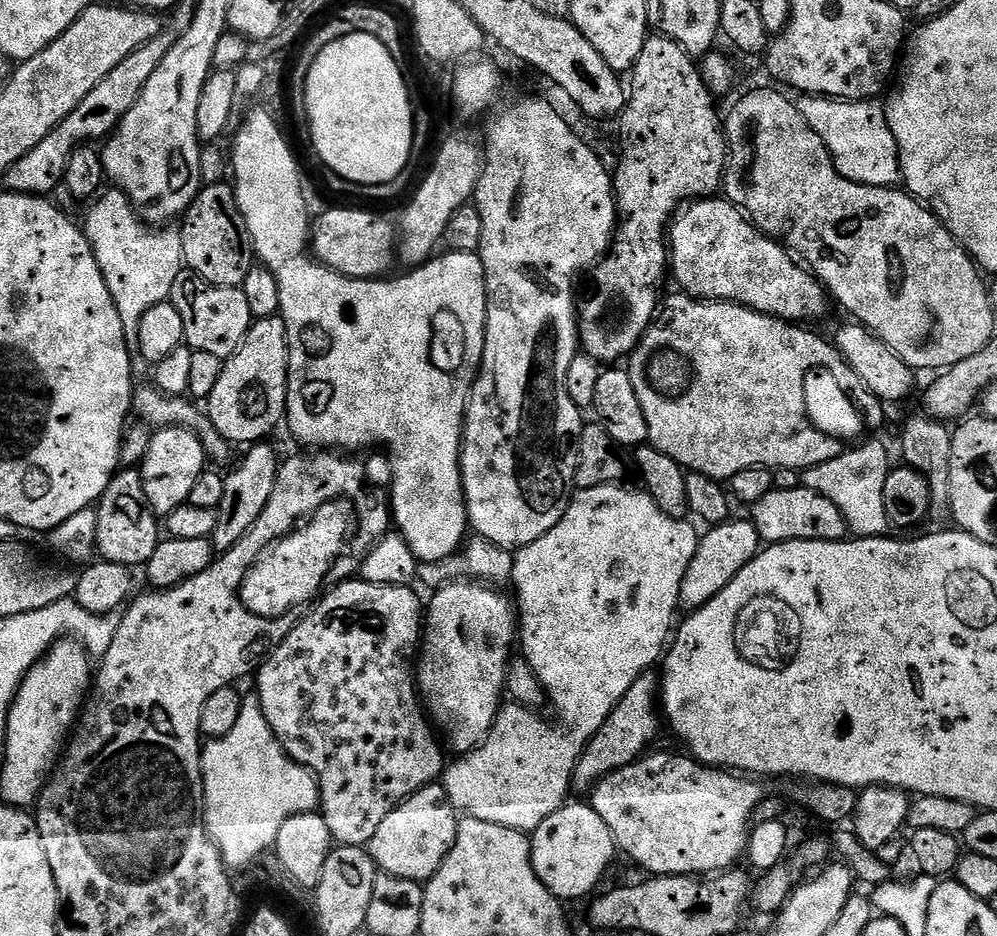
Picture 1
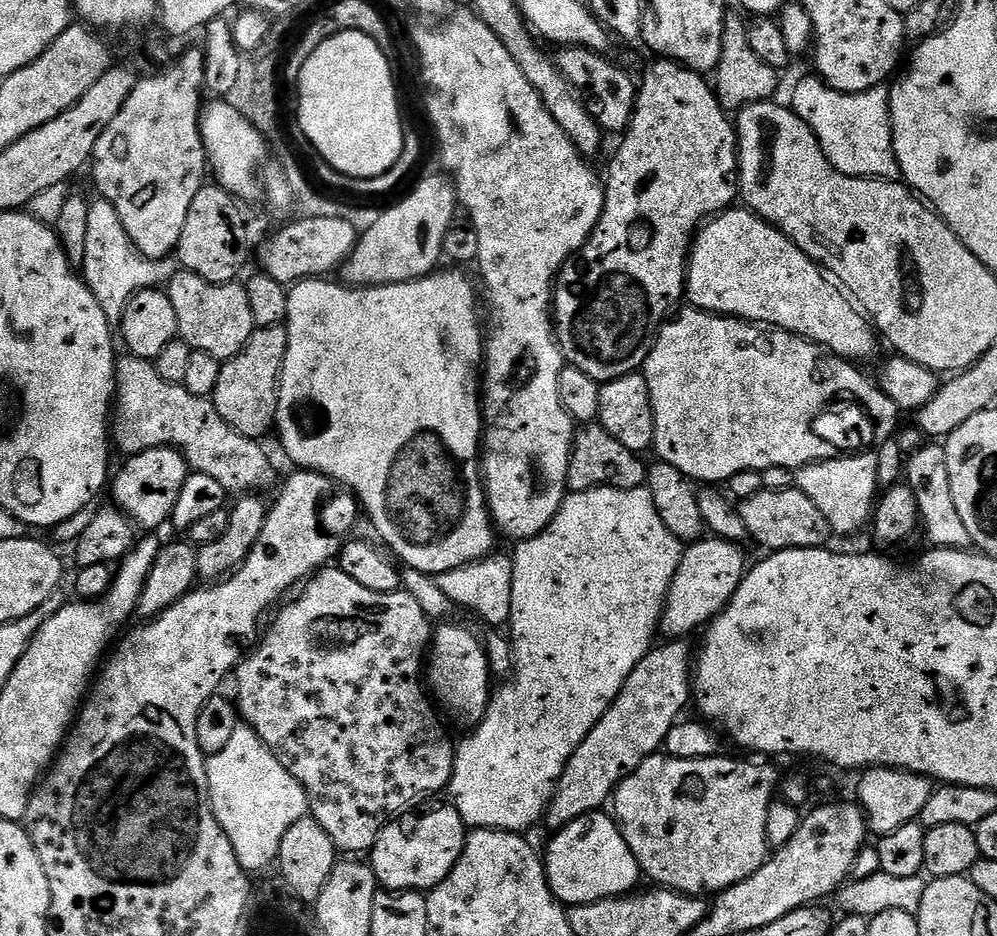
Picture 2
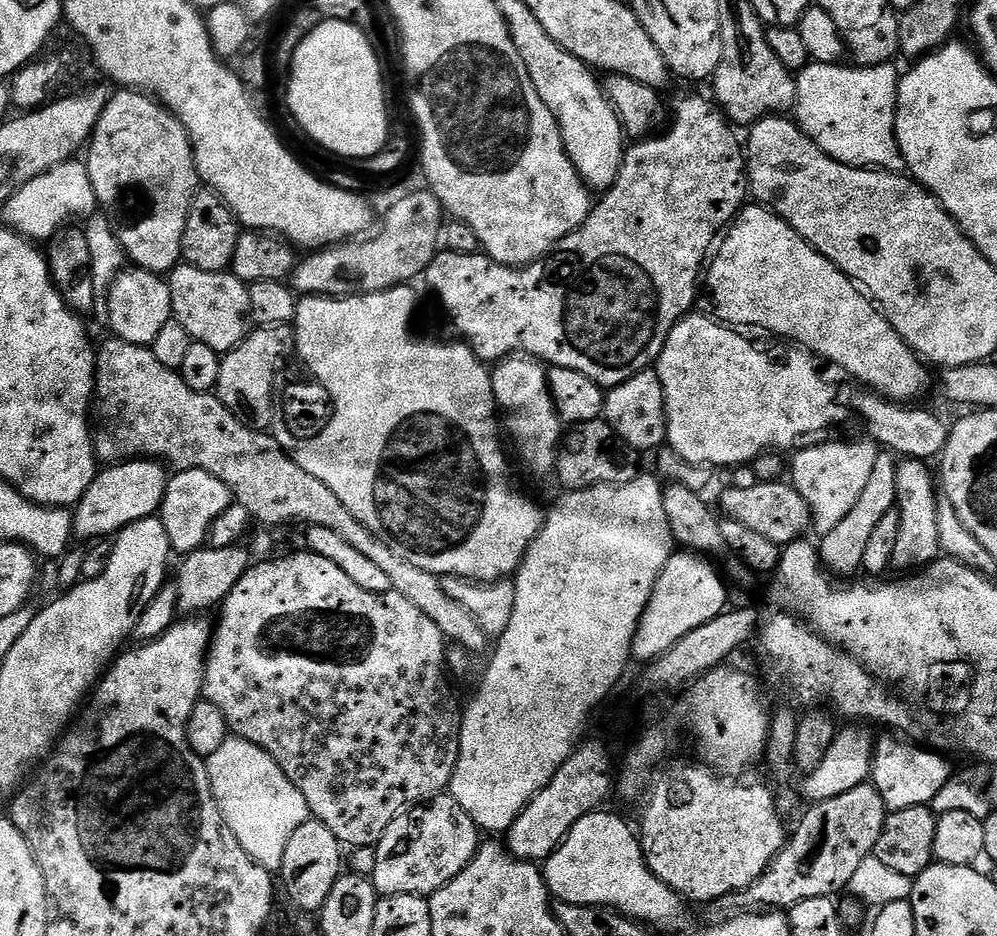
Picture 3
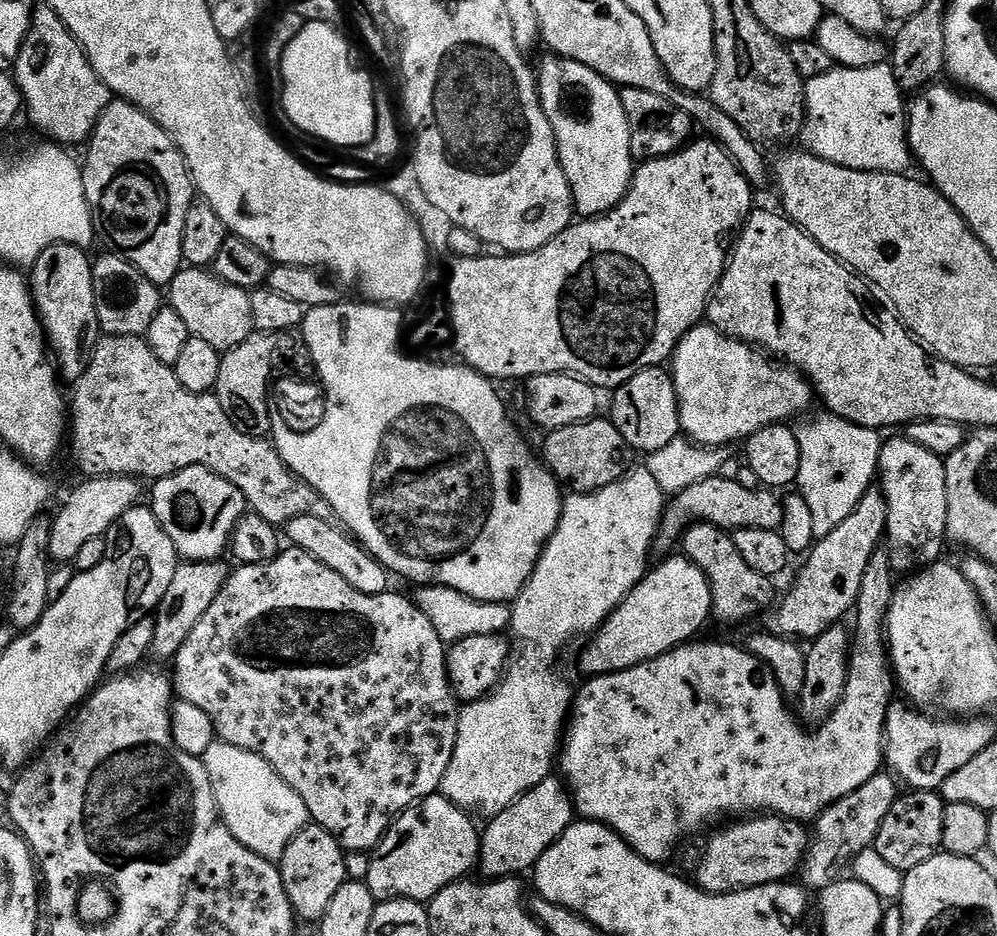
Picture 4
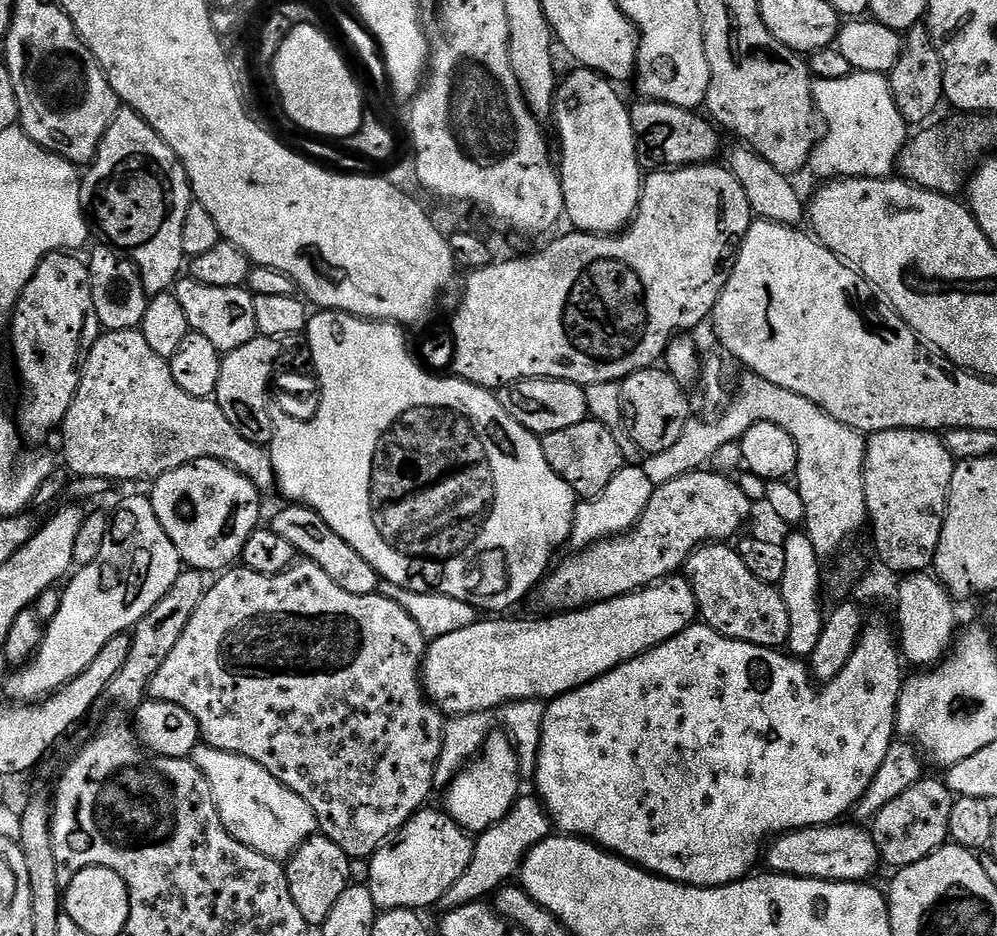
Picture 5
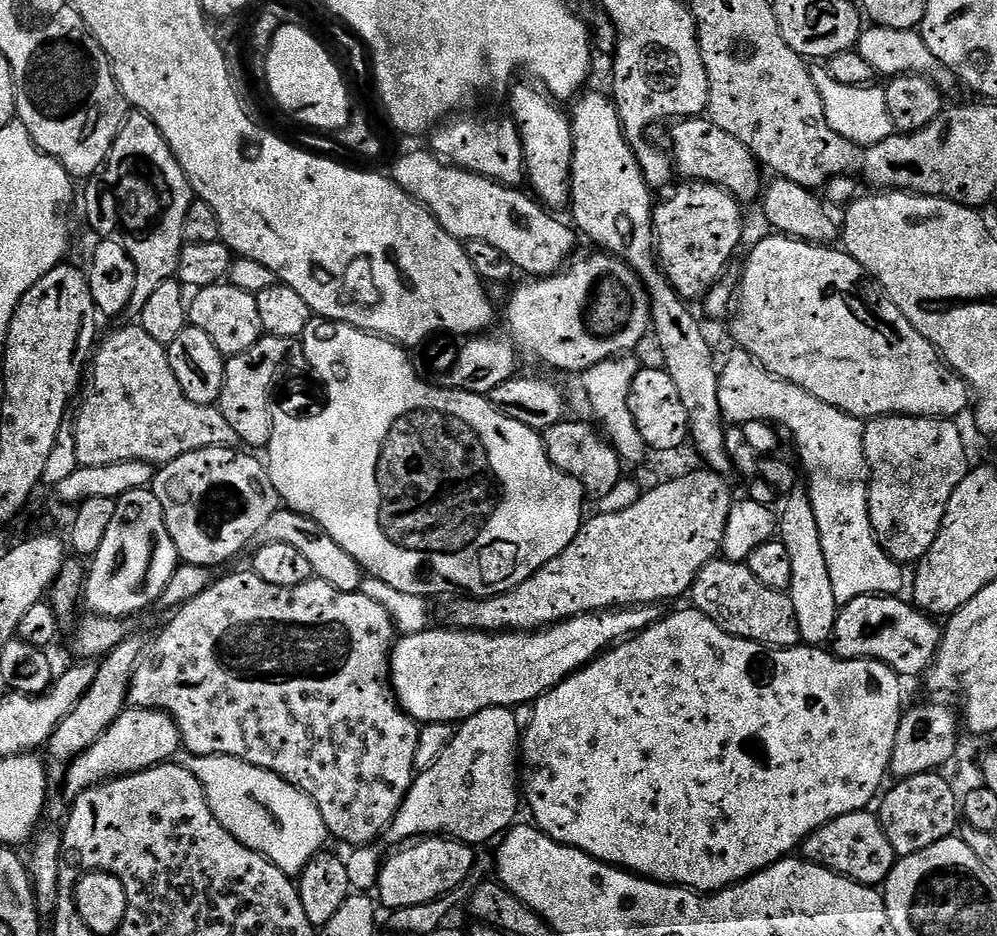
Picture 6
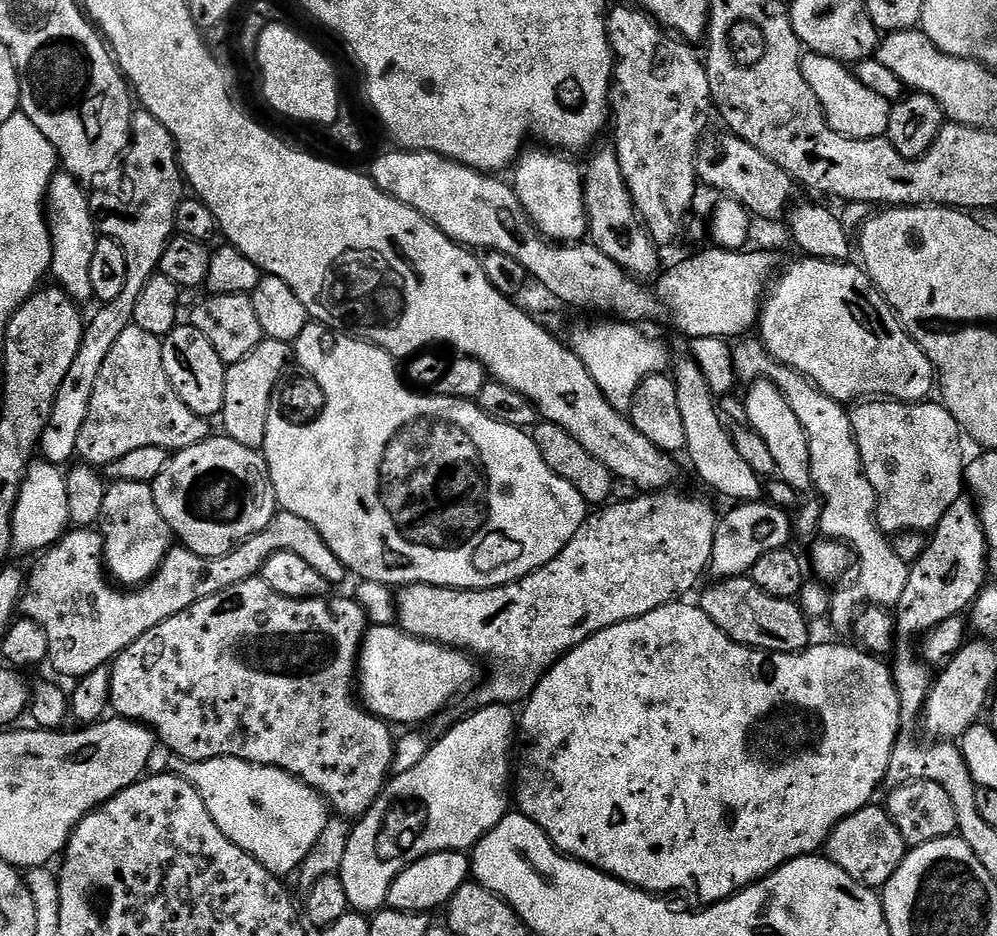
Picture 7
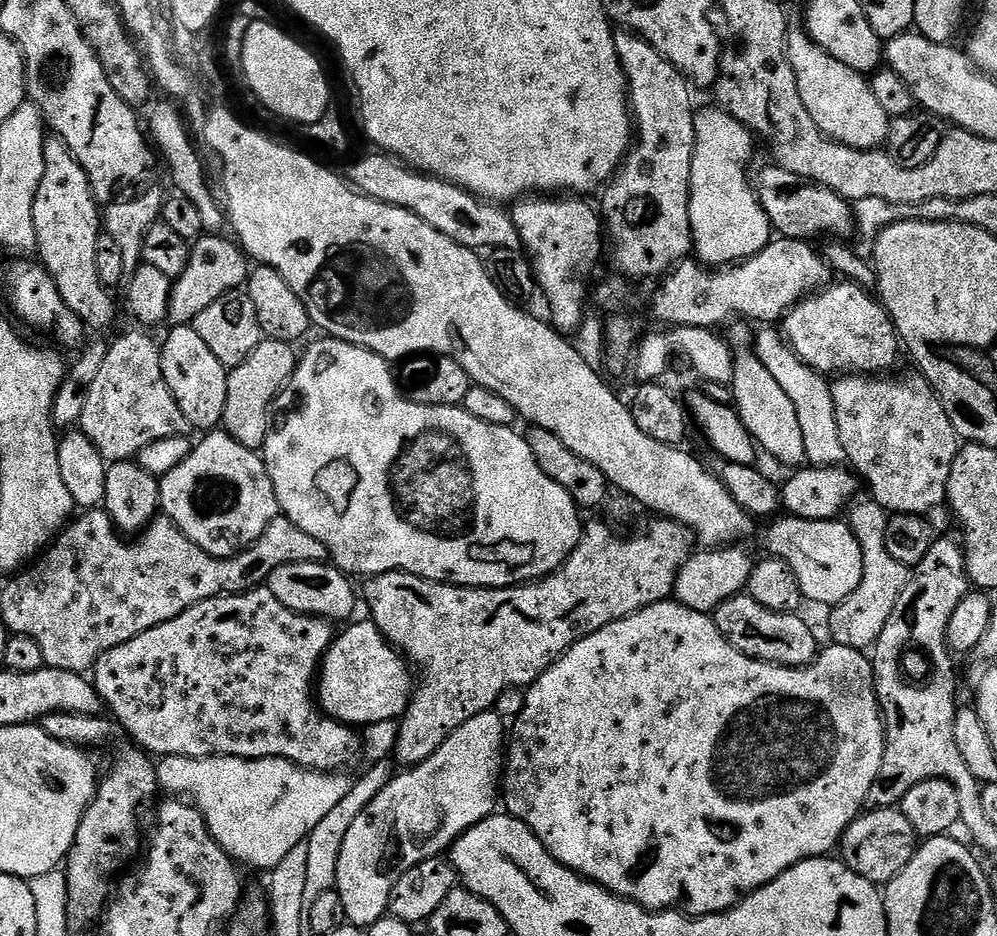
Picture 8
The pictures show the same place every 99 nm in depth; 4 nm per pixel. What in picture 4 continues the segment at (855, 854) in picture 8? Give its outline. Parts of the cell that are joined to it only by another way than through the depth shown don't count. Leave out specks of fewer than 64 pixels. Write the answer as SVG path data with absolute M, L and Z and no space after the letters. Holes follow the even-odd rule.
M764 814L735 821L734 824L716 833L706 844L706 848L696 866L697 887L712 895L736 892L738 889L753 888L758 885L778 884L795 877L808 852L810 832L801 821L785 820L775 814Z

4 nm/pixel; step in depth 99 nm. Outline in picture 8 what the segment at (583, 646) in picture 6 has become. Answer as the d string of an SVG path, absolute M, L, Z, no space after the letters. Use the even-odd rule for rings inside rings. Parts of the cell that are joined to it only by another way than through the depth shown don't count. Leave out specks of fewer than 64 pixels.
M371 618L363 619L349 623L345 627L349 628L333 639L320 661L314 695L321 712L333 720L339 720L341 724L367 726L386 720L399 721L412 701L413 669L380 633L374 621Z

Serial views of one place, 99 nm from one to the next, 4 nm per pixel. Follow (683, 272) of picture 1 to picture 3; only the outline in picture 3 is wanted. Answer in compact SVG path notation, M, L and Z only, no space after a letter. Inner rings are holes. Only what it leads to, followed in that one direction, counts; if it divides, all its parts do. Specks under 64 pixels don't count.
M752 202L740 209L707 265L706 288L707 284L708 292L712 295L711 311L722 324L740 330L761 328L764 332L773 332L776 335L773 337L791 342L821 361L829 360L834 367L853 376L857 385L886 400L916 402L919 396L928 392L929 369L915 350L901 338L898 330L894 330L879 307L865 295L860 285L838 270L834 262L818 254L814 246L807 244L781 216L769 208Z

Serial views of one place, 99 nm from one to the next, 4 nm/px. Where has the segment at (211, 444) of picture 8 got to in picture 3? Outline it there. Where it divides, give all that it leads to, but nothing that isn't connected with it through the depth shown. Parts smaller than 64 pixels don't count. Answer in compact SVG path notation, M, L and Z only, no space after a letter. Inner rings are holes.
M206 470L176 472L168 481L164 501L158 513L162 526L166 526L173 553L187 554L205 547L212 523L233 502L232 491L221 480L214 478L214 474L206 474Z

